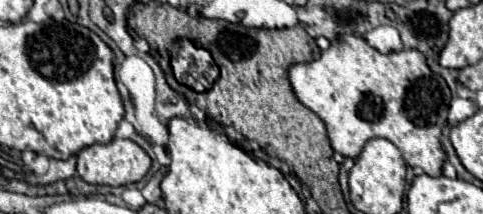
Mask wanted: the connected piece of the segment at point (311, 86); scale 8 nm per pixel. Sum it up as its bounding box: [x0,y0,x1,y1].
[289,34,451,176]

